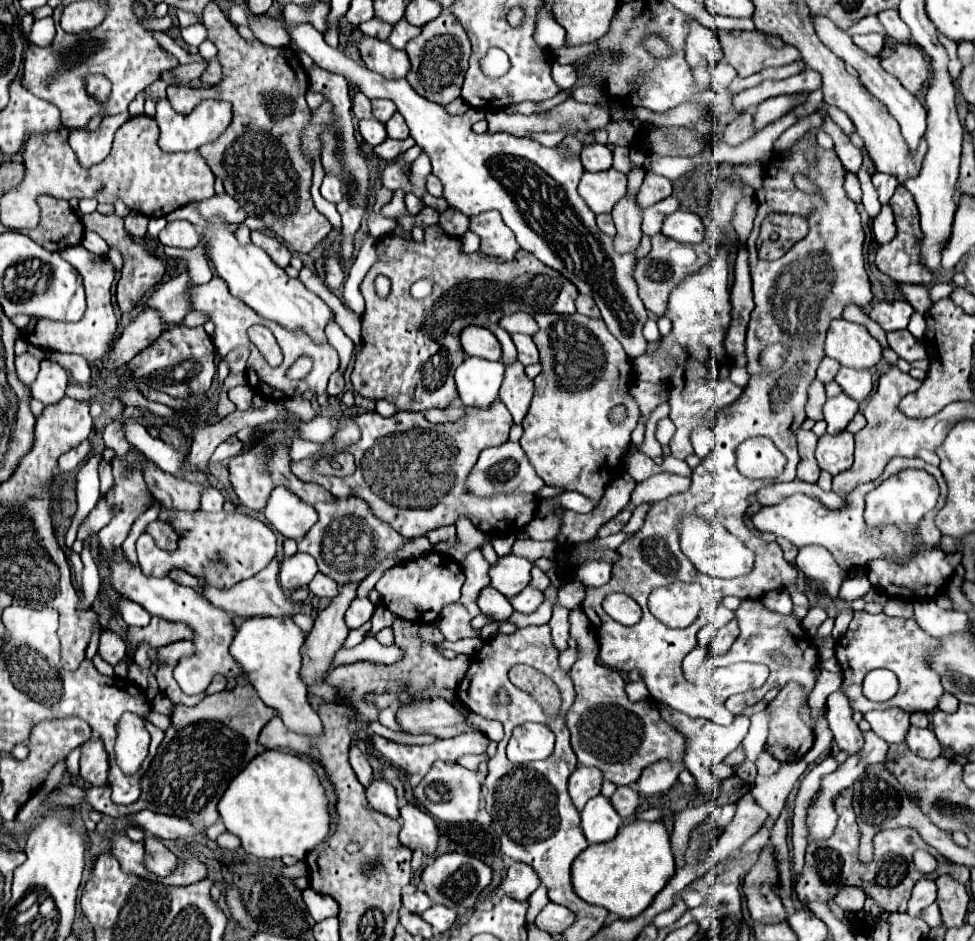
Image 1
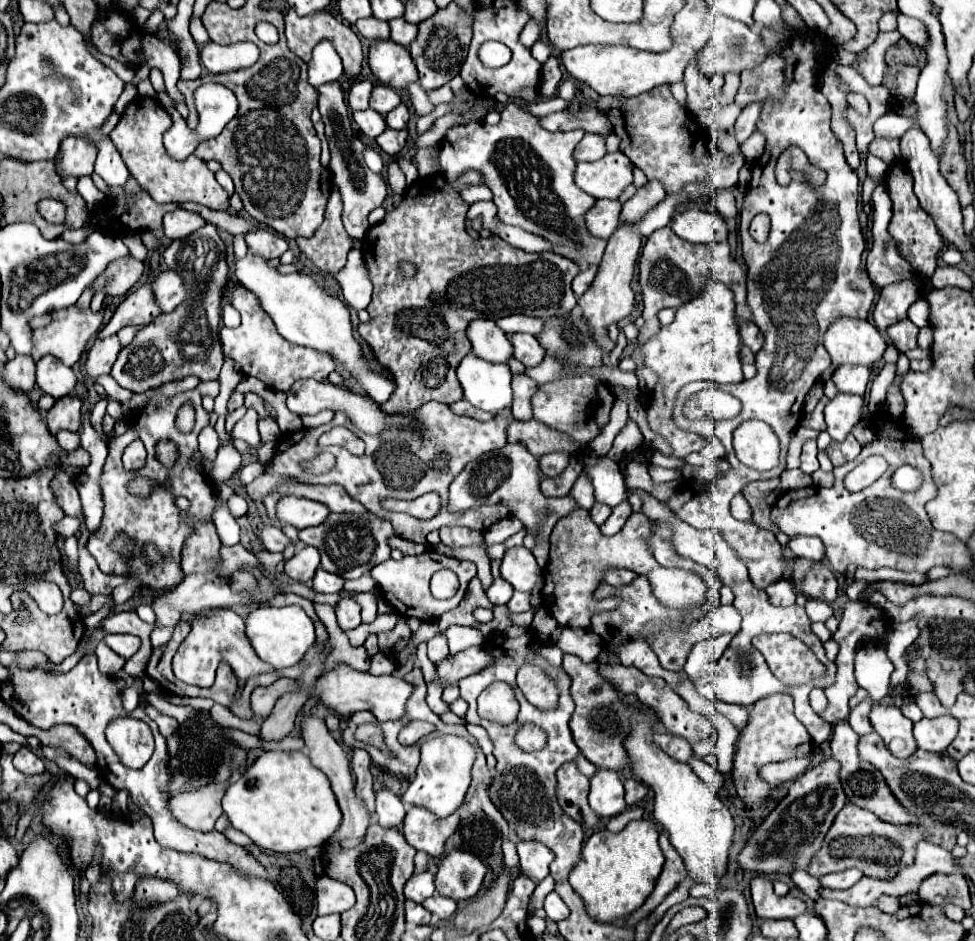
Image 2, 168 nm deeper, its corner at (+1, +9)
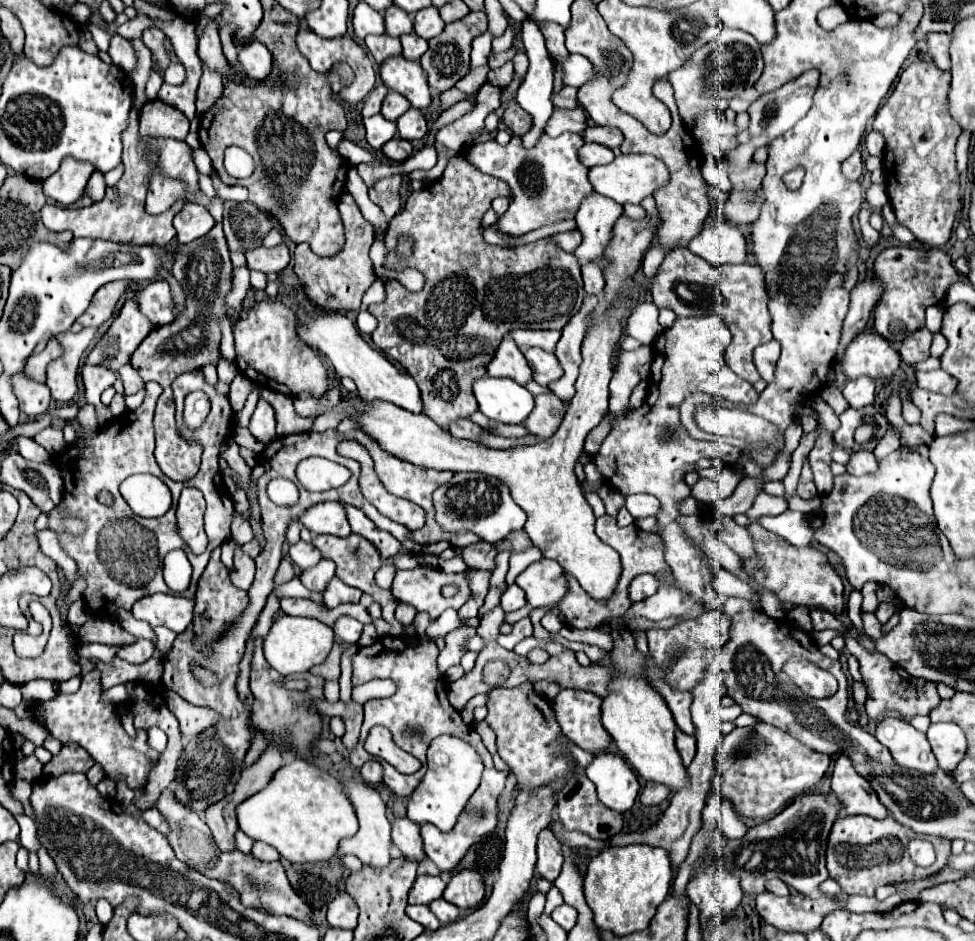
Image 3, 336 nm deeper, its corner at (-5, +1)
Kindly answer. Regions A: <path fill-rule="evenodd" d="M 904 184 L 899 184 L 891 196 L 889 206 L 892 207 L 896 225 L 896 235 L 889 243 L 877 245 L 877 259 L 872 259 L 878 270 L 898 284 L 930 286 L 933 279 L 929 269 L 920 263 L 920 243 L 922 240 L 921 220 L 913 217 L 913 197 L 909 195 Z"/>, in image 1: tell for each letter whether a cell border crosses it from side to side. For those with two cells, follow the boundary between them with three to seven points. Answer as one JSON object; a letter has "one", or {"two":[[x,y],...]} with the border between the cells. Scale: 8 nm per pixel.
{"A":"one"}

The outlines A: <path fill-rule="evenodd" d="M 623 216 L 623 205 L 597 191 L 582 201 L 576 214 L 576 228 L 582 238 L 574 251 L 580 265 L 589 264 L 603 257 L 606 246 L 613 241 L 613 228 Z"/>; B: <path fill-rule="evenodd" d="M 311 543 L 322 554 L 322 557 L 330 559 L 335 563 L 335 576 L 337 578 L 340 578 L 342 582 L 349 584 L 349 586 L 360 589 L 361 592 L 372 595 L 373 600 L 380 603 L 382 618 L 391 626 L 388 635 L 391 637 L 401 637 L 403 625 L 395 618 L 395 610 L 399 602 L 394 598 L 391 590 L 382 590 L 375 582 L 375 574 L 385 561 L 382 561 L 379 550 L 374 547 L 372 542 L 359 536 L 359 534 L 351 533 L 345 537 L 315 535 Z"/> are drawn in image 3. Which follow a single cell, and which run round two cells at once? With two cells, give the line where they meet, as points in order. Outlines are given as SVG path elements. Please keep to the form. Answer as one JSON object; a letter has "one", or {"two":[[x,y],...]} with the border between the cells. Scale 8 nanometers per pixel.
{"A":"one","B":"one"}

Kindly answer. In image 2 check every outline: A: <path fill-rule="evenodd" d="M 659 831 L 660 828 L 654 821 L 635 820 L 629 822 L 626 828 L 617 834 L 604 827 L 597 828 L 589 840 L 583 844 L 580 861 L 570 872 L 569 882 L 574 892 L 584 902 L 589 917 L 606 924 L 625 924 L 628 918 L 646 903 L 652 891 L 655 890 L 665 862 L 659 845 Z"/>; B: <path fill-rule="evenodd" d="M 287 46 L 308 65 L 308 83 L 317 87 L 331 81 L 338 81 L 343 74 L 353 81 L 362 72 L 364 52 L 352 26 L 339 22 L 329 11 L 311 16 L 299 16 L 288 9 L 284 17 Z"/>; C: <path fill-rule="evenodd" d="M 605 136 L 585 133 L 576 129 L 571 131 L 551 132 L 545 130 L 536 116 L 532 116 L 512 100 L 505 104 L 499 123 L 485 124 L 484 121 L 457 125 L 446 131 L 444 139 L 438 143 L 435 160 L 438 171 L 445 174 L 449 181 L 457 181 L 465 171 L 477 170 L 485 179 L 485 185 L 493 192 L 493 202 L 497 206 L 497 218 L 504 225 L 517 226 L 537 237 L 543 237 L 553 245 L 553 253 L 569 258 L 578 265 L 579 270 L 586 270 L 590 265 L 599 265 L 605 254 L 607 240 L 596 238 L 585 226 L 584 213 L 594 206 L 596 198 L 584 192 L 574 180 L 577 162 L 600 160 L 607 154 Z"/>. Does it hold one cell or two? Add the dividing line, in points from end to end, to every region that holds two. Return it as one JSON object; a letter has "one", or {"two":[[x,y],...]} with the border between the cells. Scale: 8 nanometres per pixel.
{"A":"one","B":{"two":[[306,61],[311,57],[313,48],[320,41],[328,40],[341,60],[344,73]]},"C":{"two":[[585,133],[575,144],[572,153],[577,161]]}}

